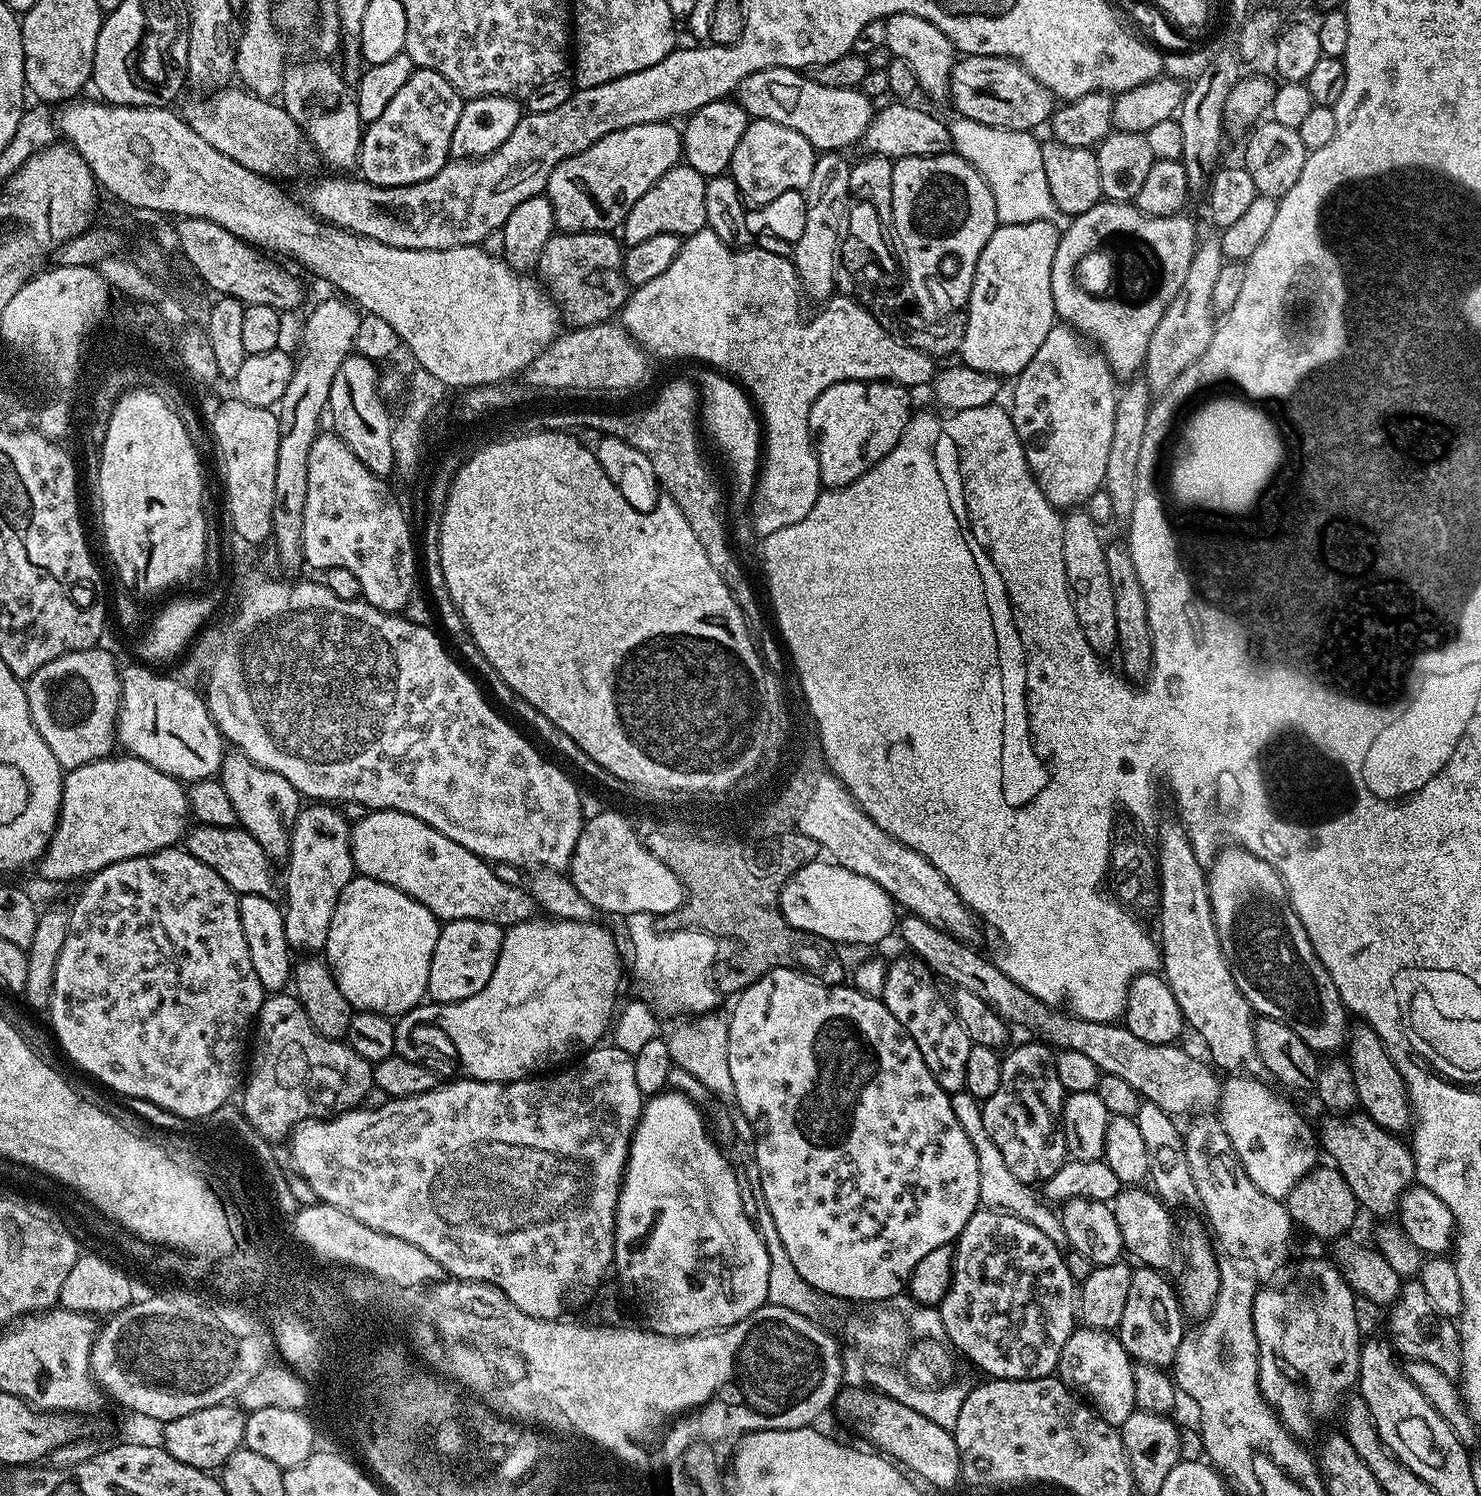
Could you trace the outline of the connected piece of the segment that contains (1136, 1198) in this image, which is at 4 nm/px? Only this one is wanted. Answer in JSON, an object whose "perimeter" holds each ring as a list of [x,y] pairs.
{"perimeter":[[[1142,1186],[1123,1187],[1110,1201],[1118,1231],[1122,1234],[1125,1253],[1145,1268],[1168,1270],[1178,1260],[1178,1228],[1172,1224],[1169,1205],[1165,1204],[1153,1191]]]}

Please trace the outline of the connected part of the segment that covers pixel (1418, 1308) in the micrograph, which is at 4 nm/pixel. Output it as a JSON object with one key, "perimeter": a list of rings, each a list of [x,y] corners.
{"perimeter":[[[1412,1278],[1401,1287],[1395,1302],[1387,1309],[1388,1332],[1390,1343],[1401,1357],[1408,1360],[1430,1362],[1430,1366],[1438,1366],[1442,1374],[1453,1378],[1460,1375],[1462,1362],[1462,1346],[1460,1345],[1460,1330],[1455,1319],[1439,1313],[1426,1296],[1419,1279]]]}

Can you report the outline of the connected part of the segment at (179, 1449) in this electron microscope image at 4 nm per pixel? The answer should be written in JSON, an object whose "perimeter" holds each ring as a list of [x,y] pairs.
{"perimeter":[[[232,1402],[194,1410],[194,1414],[174,1418],[163,1425],[162,1446],[171,1456],[178,1458],[178,1462],[186,1462],[186,1466],[216,1470],[227,1462],[230,1454],[234,1454],[243,1445],[245,1419],[245,1413]]]}

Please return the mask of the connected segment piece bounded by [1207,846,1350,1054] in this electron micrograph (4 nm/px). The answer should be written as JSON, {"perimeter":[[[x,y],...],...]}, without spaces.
{"perimeter":[[[1224,846],[1213,858],[1207,874],[1218,942],[1234,974],[1234,982],[1251,1004],[1253,1013],[1286,1022],[1290,1030],[1294,1030],[1294,1034],[1298,1034],[1298,1038],[1302,1038],[1306,1046],[1318,1054],[1332,1054],[1335,1048],[1343,1049],[1350,1031],[1349,1013],[1340,1001],[1326,966],[1322,966],[1318,954],[1314,954],[1314,946],[1298,914],[1288,902],[1288,889],[1284,887],[1284,879],[1276,867],[1269,860],[1258,858],[1250,850],[1239,846]]]}

